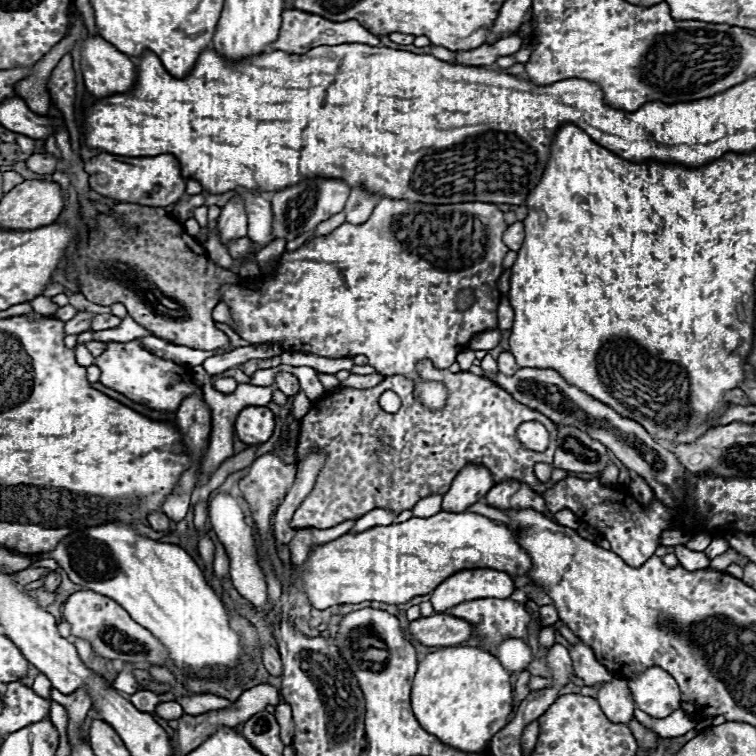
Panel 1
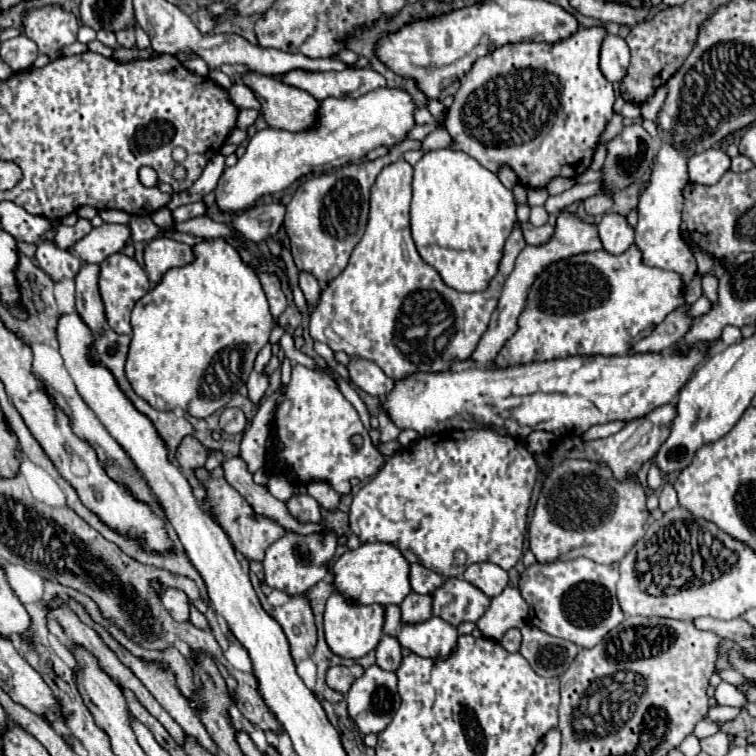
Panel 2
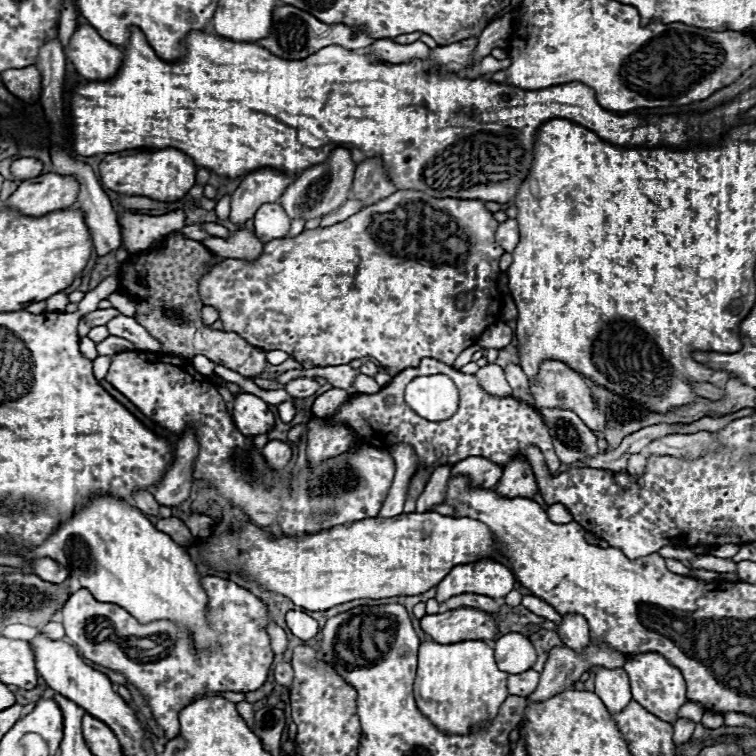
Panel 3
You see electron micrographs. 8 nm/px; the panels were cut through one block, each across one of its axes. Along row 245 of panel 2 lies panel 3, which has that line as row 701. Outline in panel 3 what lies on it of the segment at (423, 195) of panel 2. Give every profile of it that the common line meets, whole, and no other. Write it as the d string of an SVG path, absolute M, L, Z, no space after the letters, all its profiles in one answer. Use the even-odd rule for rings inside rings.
M480 640L456 644L422 642L418 652L418 674L414 700L418 710L444 734L468 734L492 722L508 698L508 672L498 670L494 650Z

